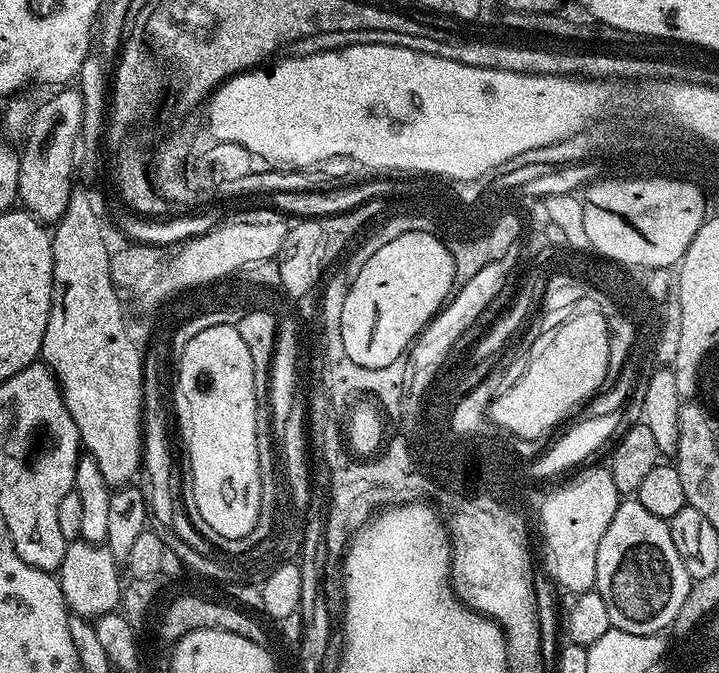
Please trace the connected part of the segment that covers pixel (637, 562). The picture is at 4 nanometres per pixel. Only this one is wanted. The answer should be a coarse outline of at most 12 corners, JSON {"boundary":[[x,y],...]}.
{"boundary":[[621,499],[594,589],[612,627],[665,631],[693,583],[667,520]]}

